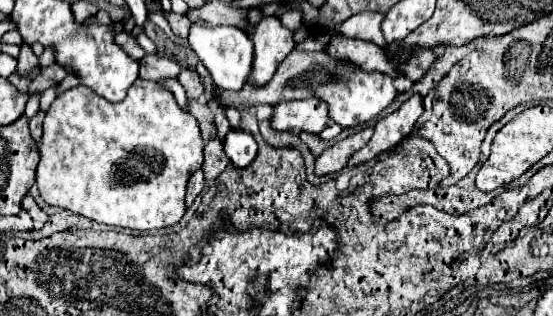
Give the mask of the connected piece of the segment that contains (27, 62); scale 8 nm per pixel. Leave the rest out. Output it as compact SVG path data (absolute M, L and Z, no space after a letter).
M22 45L22 51L18 55L18 73L24 75L34 67L38 67L38 57L32 53L32 49L28 45Z

